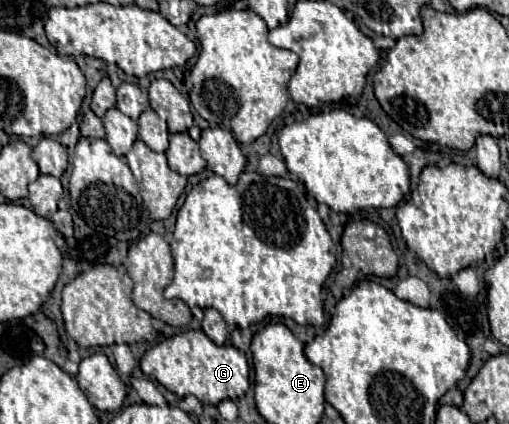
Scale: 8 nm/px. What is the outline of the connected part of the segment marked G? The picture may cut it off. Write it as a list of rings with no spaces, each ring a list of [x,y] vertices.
[[[183,331],[173,335],[141,357],[141,371],[157,379],[167,391],[177,397],[195,395],[203,405],[217,405],[223,399],[239,399],[249,389],[247,357],[233,345],[215,345],[203,331]]]

